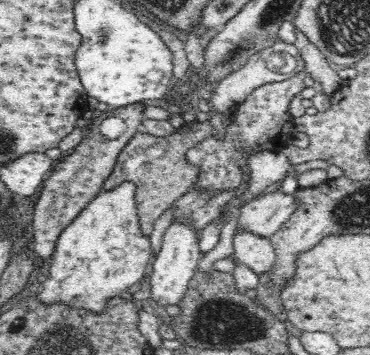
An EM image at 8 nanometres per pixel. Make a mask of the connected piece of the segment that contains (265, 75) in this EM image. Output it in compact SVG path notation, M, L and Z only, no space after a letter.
M278 38L278 42L274 42L272 46L268 46L268 48L264 48L264 50L252 55L243 68L230 74L216 86L211 100L212 111L208 112L207 120L211 121L213 112L220 113L220 115L226 113L227 110L234 112L236 106L240 105L256 88L264 84L293 78L296 74L305 72L305 66L306 63L304 63L304 59L300 56L300 52L295 45L285 43Z

